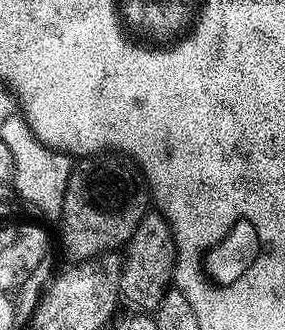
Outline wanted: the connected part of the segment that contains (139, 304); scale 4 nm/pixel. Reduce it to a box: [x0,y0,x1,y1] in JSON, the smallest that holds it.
[120,208,178,312]

